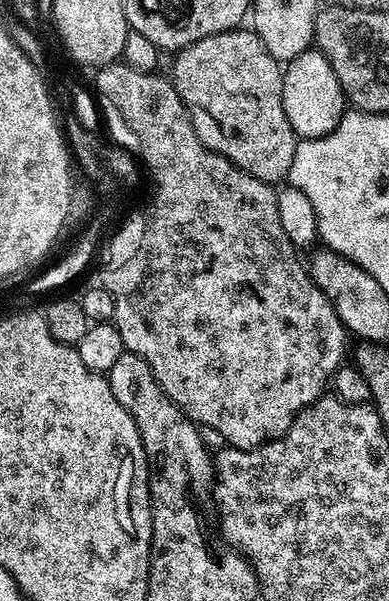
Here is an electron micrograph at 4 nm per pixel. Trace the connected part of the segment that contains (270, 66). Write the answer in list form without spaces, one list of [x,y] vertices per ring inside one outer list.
[[[233,29],[202,37],[202,41],[194,41],[188,47],[180,48],[173,59],[176,60],[173,61],[170,72],[172,85],[176,88],[178,97],[182,97],[200,140],[214,153],[226,157],[264,183],[276,185],[279,184],[279,179],[287,180],[290,165],[294,165],[298,136],[282,105],[284,72],[281,64],[270,57],[266,45],[262,45],[255,31]]]

